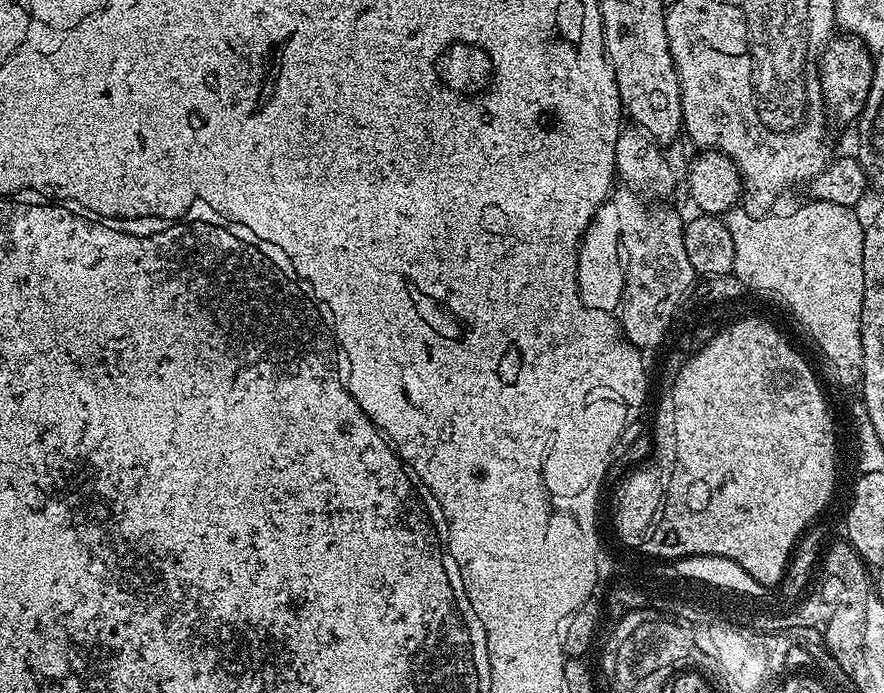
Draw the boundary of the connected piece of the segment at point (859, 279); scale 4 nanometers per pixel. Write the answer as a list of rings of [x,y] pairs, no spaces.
[[[808,200],[790,214],[769,214],[762,217],[751,215],[742,206],[735,206],[727,211],[723,217],[724,225],[734,241],[734,268],[733,274],[740,278],[744,285],[752,291],[759,293],[768,292],[779,296],[786,302],[787,306],[792,310],[793,314],[800,320],[801,324],[808,330],[809,334],[814,338],[821,352],[826,356],[827,360],[835,367],[835,374],[841,379],[840,382],[844,386],[856,385],[863,379],[862,368],[862,342],[861,342],[861,312],[862,298],[865,294],[865,270],[864,270],[864,233],[865,226],[858,220],[855,207],[850,207],[834,202]]]

